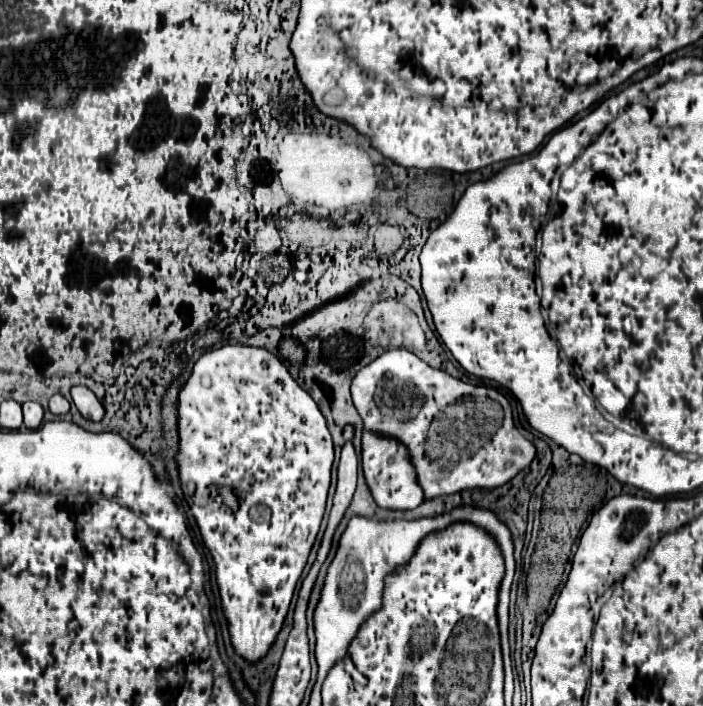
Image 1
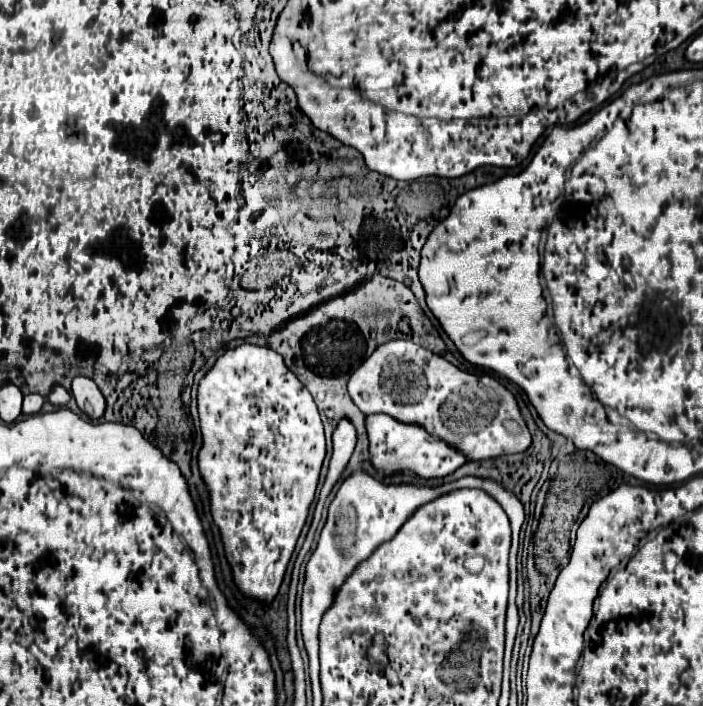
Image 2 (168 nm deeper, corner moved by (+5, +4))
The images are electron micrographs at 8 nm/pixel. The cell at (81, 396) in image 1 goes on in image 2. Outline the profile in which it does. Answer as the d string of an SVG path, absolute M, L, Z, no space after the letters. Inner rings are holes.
M83 375L75 377L71 391L73 391L73 397L75 397L79 409L87 417L91 417L91 419L103 417L103 413L105 413L105 397L103 397L103 393L99 391L99 387L95 385L93 379L83 377Z

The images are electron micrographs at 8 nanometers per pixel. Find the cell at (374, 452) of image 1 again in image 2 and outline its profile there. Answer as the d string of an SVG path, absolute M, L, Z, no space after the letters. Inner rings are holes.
M369 415L367 433L369 433L371 461L375 469L383 475L405 471L421 479L433 479L433 477L445 477L453 473L457 467L461 467L467 461L465 453L453 449L447 441L433 437L425 429L421 429L421 425L405 425L389 415Z

